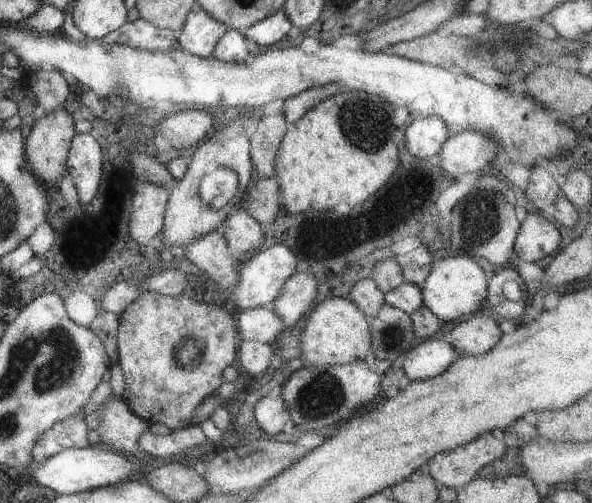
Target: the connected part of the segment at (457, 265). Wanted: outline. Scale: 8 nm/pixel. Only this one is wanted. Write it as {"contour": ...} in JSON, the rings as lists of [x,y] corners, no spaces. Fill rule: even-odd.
{"contour":[[[465,254],[443,258],[441,262],[432,264],[429,274],[419,286],[423,307],[443,323],[457,322],[482,310],[493,311],[501,318],[511,320],[527,312],[530,306],[529,292],[515,269],[508,267],[495,274],[487,274],[474,258]]]}

